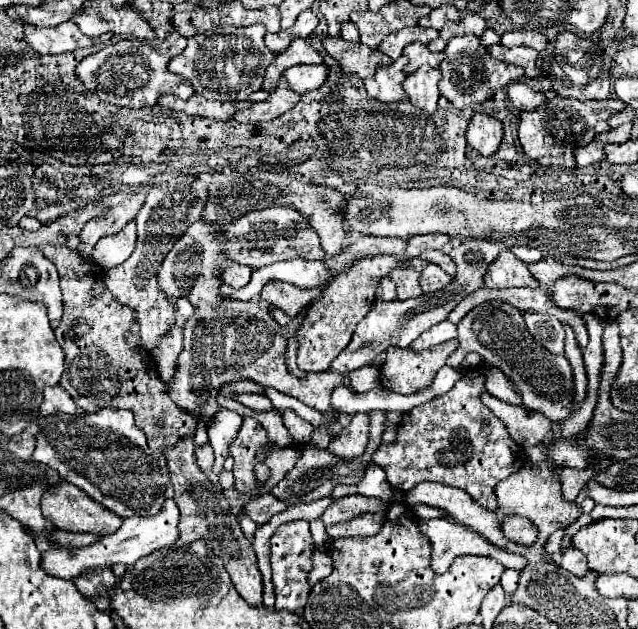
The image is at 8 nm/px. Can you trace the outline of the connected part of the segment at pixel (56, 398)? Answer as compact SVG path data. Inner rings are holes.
M47 386L43 390L43 404L39 408L41 416L49 416L53 412L67 412L77 414L77 406L73 404L73 398L61 388L61 386Z

